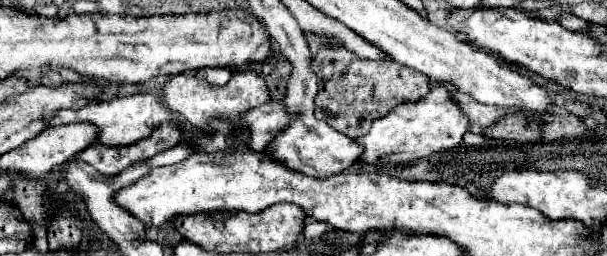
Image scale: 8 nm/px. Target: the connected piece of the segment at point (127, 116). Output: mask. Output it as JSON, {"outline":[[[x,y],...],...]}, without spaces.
{"outline":[[[138,93],[132,97],[116,97],[112,101],[106,103],[90,103],[78,111],[56,111],[56,115],[50,117],[48,127],[56,127],[56,125],[66,125],[66,123],[92,123],[96,127],[100,127],[100,143],[106,145],[130,145],[136,143],[140,139],[146,139],[152,135],[152,131],[156,131],[162,123],[170,123],[172,121],[172,113],[162,105],[162,101],[156,95],[150,93]]]}

